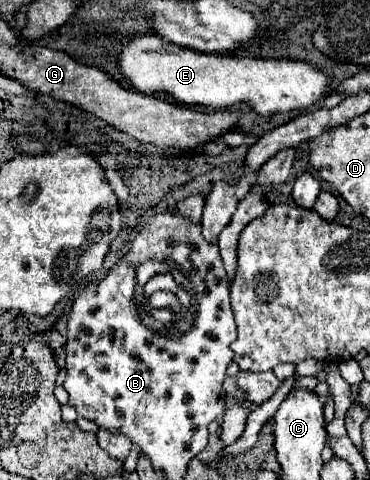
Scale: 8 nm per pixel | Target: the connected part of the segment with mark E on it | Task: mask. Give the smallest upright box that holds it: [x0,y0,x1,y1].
[118,35,328,115]

